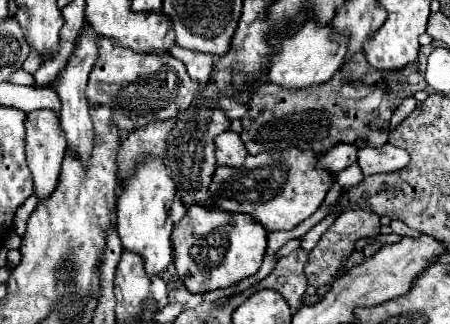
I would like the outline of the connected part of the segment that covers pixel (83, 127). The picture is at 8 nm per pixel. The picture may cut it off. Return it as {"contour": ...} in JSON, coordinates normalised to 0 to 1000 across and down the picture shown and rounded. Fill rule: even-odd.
{"contour":[[[189,77],[180,90],[180,108],[171,114],[171,145],[162,157],[162,170],[153,176],[149,188],[149,207],[140,213],[136,225],[136,244],[127,256],[127,293],[136,306],[136,398],[149,423],[149,460],[158,472],[167,472],[184,503],[198,497],[202,485],[202,460],[207,460],[207,380],[202,380],[202,355],[198,355],[198,318],[189,306],[189,269],[193,269],[193,250],[198,250],[198,225],[216,188],[216,139],[211,139],[211,120],[216,120],[216,102]]]}

